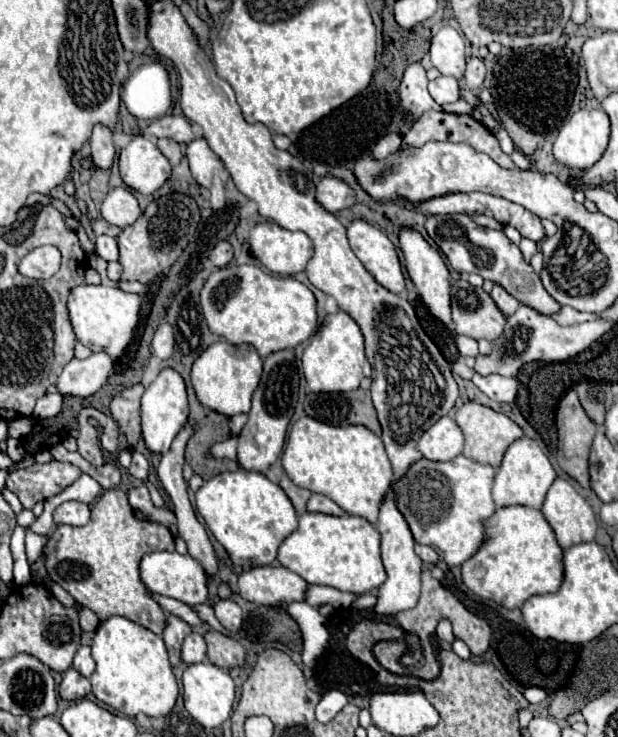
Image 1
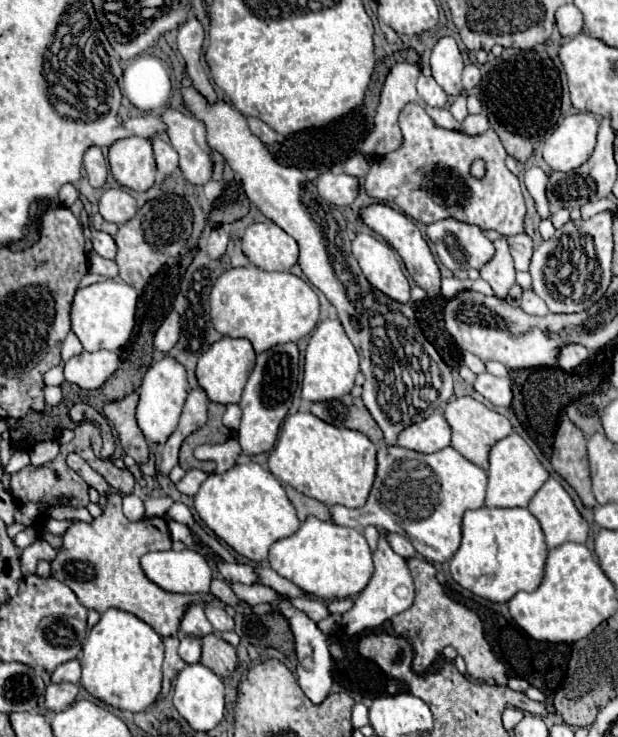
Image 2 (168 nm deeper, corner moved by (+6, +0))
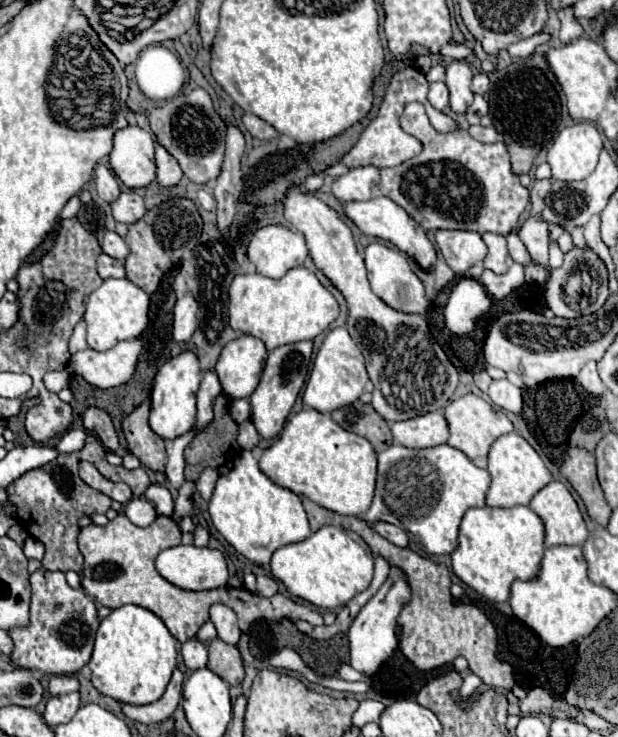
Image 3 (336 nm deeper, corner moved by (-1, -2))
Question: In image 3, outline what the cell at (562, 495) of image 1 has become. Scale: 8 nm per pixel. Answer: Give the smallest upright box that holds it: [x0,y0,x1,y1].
[528,480,588,548]

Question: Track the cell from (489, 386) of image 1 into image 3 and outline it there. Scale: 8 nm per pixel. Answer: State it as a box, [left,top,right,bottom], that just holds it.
[488,380,524,414]

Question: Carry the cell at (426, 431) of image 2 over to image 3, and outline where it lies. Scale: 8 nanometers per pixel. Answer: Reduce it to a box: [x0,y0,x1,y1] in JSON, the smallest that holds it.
[390,412,448,448]

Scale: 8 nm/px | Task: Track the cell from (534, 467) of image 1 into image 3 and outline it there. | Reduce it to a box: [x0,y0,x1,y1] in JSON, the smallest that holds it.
[486,432,552,508]

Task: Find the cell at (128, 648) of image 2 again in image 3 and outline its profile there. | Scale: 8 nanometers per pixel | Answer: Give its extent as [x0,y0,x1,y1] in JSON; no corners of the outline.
[88,604,176,704]

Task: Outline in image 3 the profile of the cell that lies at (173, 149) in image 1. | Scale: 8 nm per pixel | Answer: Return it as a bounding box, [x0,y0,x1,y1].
[156,144,182,186]

